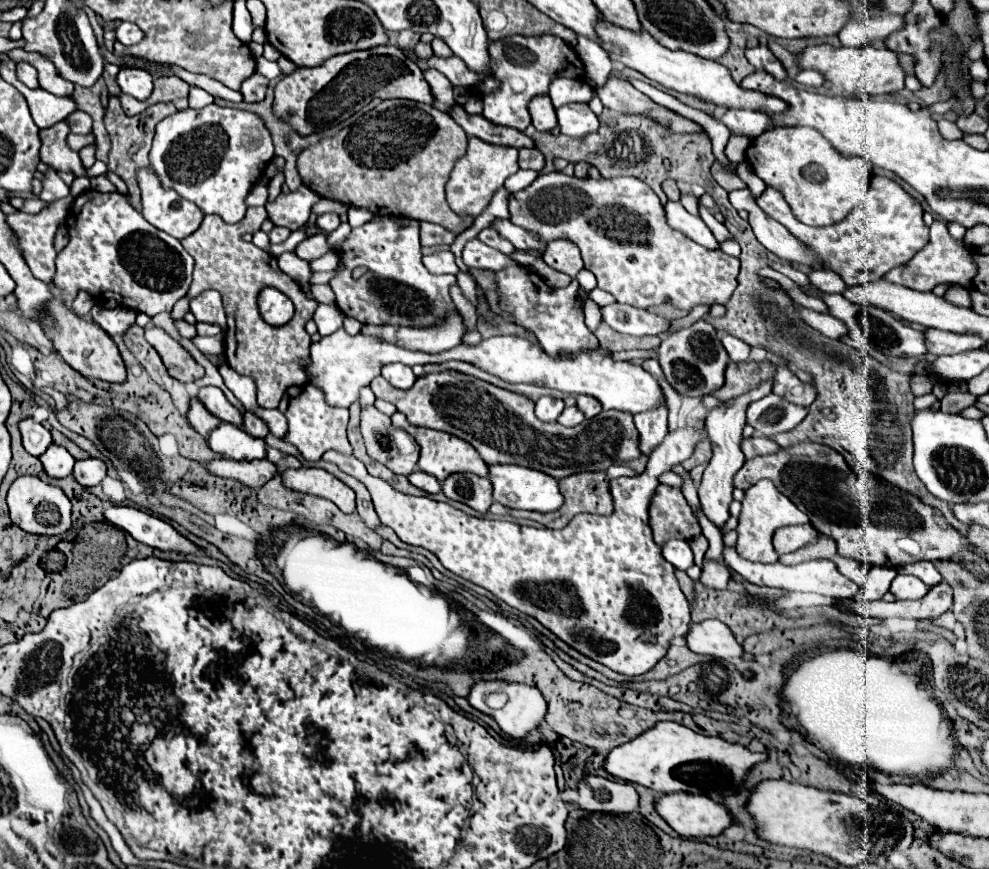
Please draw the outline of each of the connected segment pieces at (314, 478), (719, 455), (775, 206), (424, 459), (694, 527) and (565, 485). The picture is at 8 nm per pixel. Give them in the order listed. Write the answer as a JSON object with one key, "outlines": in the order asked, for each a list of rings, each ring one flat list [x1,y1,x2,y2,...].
{"outlines":[[[304,466,298,470,290,468,290,470,282,472,282,478,290,490,328,498,346,514,352,514,356,510,354,492,344,482,340,482,336,476,328,474,326,470,304,468]],[[762,380,756,388,748,390,746,394,734,398,734,400,728,400,728,402,722,402,720,406,712,408,706,416,706,432,708,432,708,438,712,440,712,450,714,450,714,456,710,460,710,464,706,466,704,474,702,474,702,484,698,488,698,494,700,494,700,506,702,506,702,512,704,516,714,524,718,526,720,530,724,528,726,520,730,518,730,512,728,512,728,506,732,502,732,476,742,468,744,464,744,454,740,450,740,442,742,442,742,430,746,426,746,408,748,404,764,398,766,394,772,392,772,380]],[[874,176,872,186,868,190,868,206,860,206,848,214,840,224,812,228,800,224,786,200,774,188,766,188,766,192,758,198,758,206,782,226,786,226,792,236,796,236,802,244,806,244,832,272,836,272,848,286,864,284,870,280,880,280,886,272,896,266,906,264,914,258,918,250,922,250,928,242,928,226,922,220,922,206,906,194,900,184]],[[396,412,394,414,394,426,396,428,404,428,410,436,414,436,414,440,420,446,420,460,418,460,418,468,432,474,438,482,446,480,450,474,454,472,474,472,476,476,488,476,488,466,480,460,478,452,464,440,448,434,448,432,440,432,440,430,428,430,428,428,418,428,412,426,404,414]],[[658,484,650,500,650,528,658,546,670,538,690,540,702,534,698,518,680,488,666,484]],[[578,472,578,474,572,474,568,478,562,478,560,482,560,494,564,496,564,504,554,510,554,512,526,512,526,510,512,510,512,508,506,508,502,504,492,504,490,506,490,512,492,514,502,514,502,516,514,516,514,518,528,518,528,520,536,520,540,522,542,526,546,528,564,528,576,514,580,512,588,512,588,514,604,514,608,516,612,512,612,494,610,494,610,482,608,482,608,476,606,472]]]}

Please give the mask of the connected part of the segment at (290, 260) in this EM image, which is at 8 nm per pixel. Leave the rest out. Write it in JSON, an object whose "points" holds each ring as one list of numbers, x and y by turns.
{"points":[[286,252,282,256,278,256,278,266,284,274,288,274,292,280,296,280,300,286,306,286,312,272,308,268,306,260,300,260,294,252]]}

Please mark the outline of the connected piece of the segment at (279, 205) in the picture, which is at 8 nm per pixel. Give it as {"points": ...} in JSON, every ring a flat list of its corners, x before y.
{"points":[[304,186,288,194,280,192,272,202,266,202,268,218,274,226,286,226,290,230,302,228,310,217,312,206,320,199,316,192,312,194,312,190]]}

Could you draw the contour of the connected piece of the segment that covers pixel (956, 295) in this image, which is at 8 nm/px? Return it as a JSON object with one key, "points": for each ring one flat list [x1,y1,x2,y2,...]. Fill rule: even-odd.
{"points":[[952,286,946,296,944,296,950,304,954,306,962,306,962,308,972,308,972,300,970,300,970,292,962,286]]}

